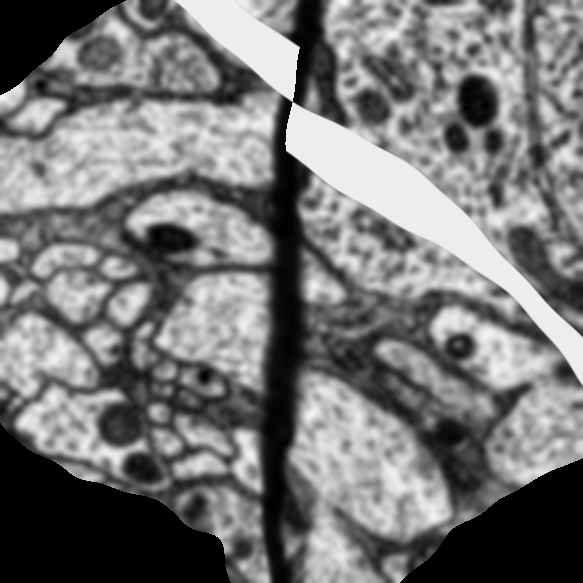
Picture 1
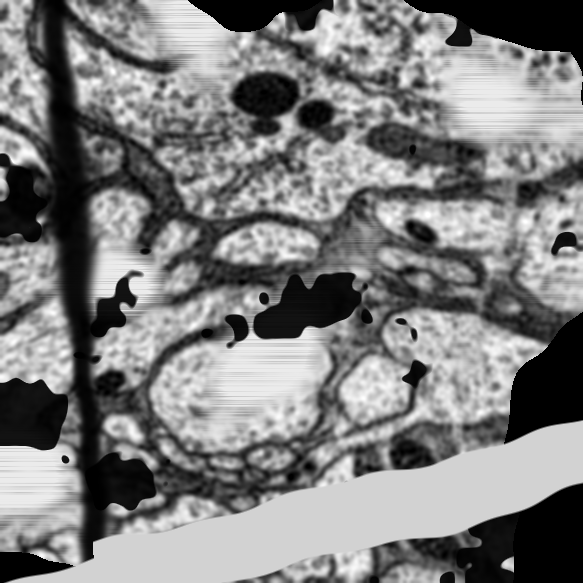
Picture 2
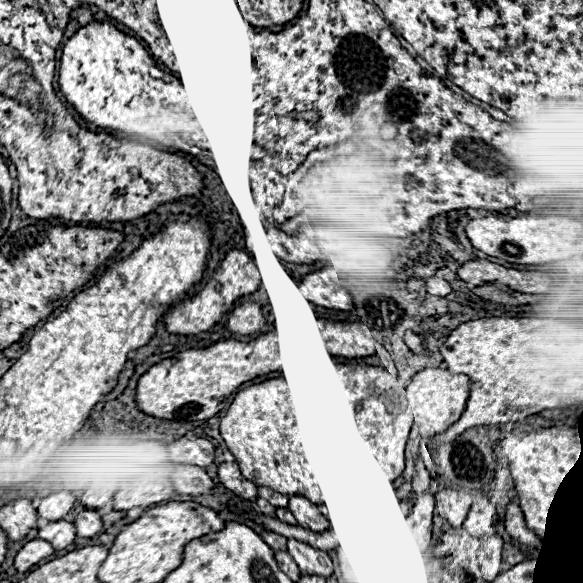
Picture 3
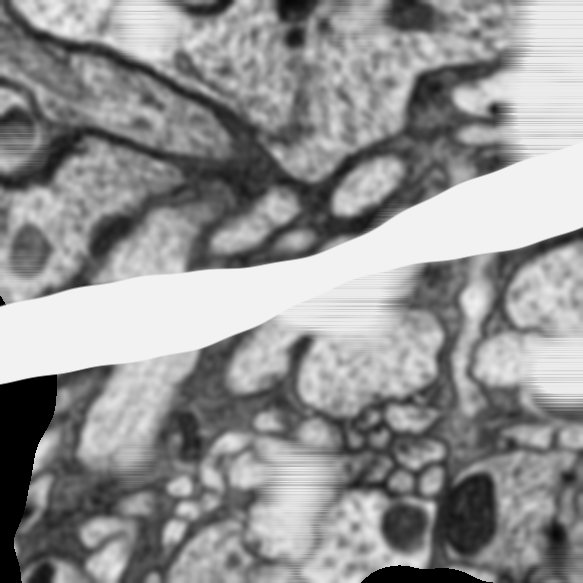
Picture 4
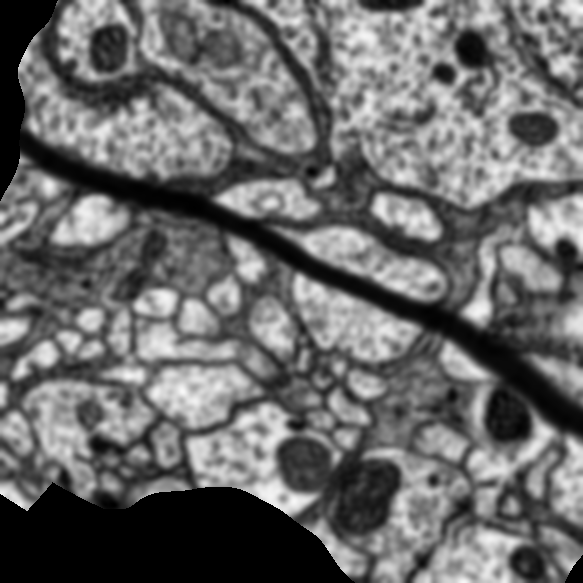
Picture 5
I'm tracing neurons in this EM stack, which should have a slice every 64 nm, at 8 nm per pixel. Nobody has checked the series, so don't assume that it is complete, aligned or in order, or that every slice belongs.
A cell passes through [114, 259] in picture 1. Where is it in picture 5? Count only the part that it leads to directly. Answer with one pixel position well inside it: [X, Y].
[159, 302]

